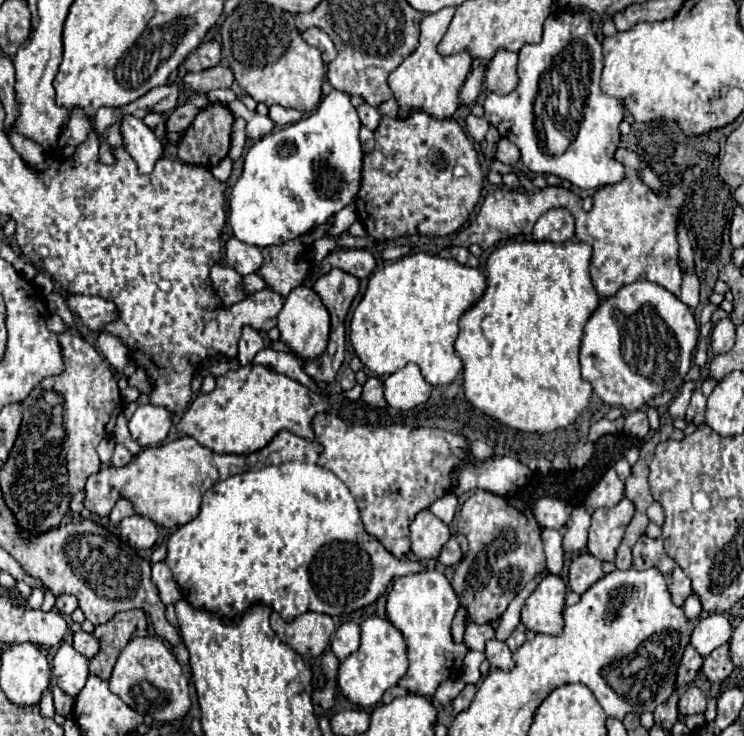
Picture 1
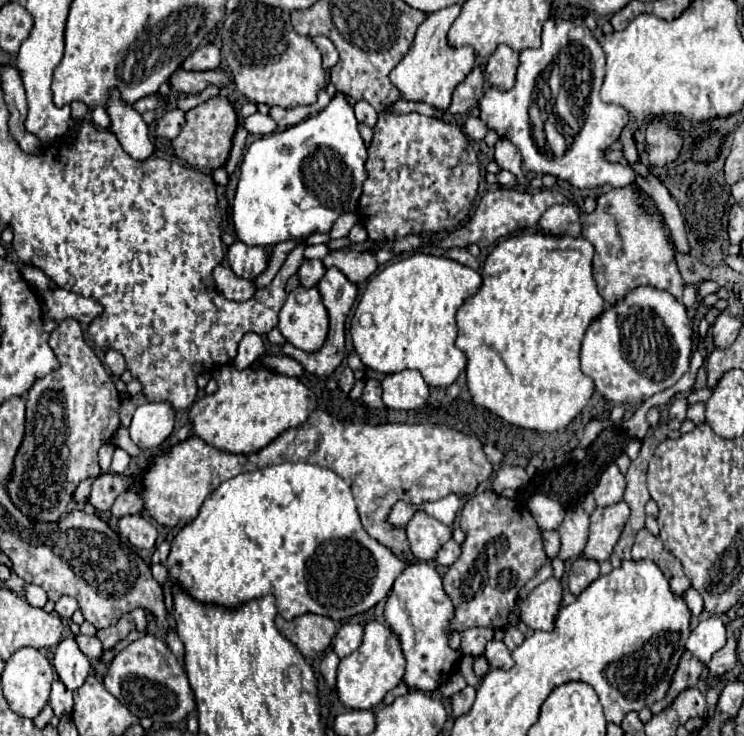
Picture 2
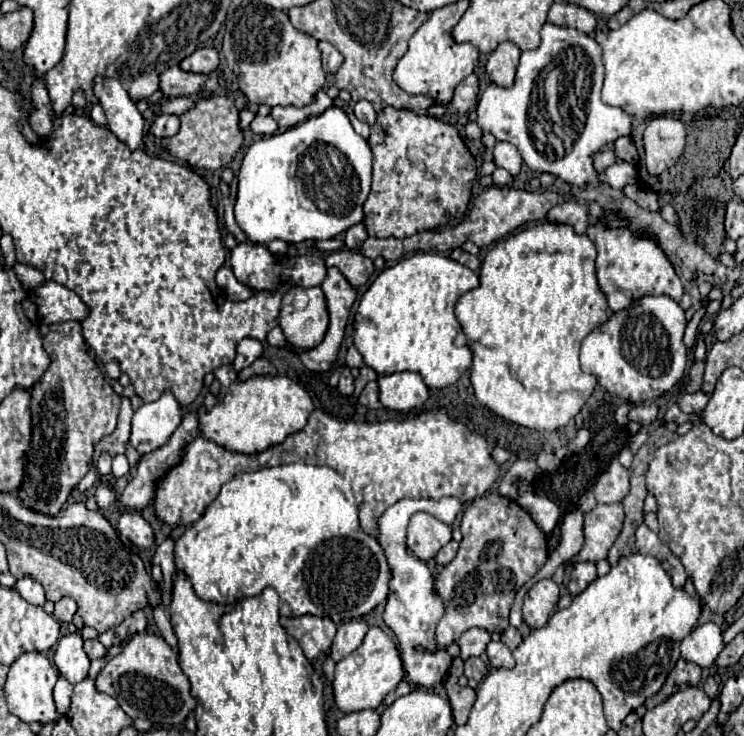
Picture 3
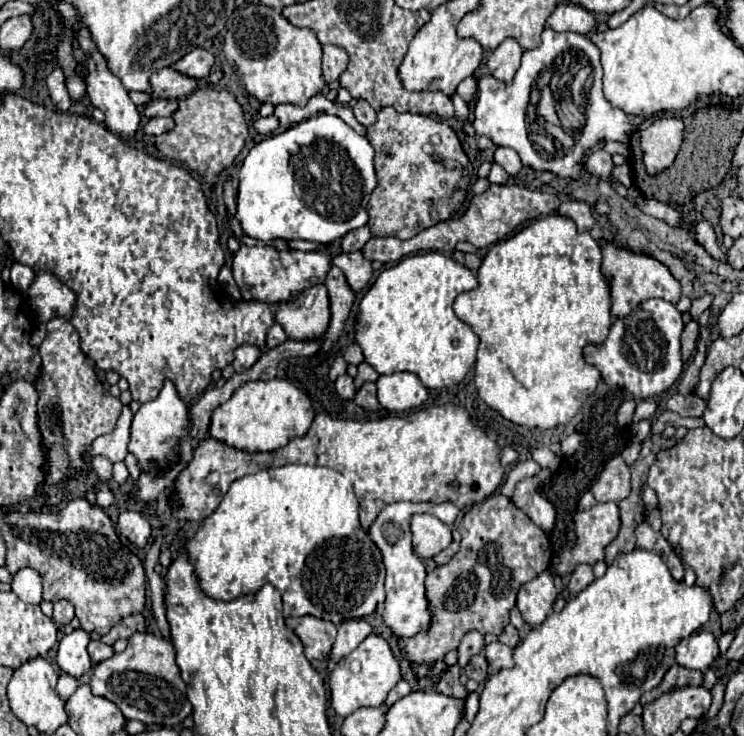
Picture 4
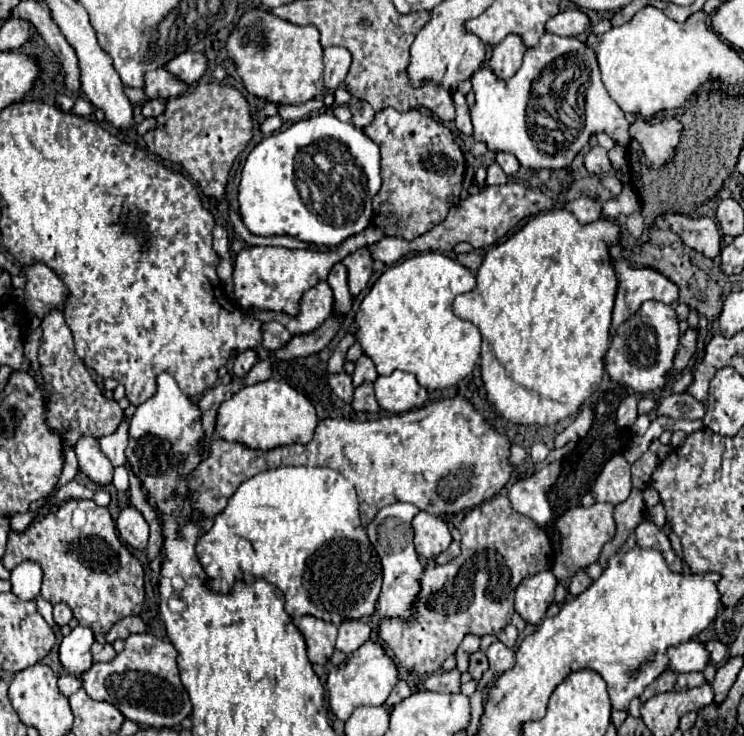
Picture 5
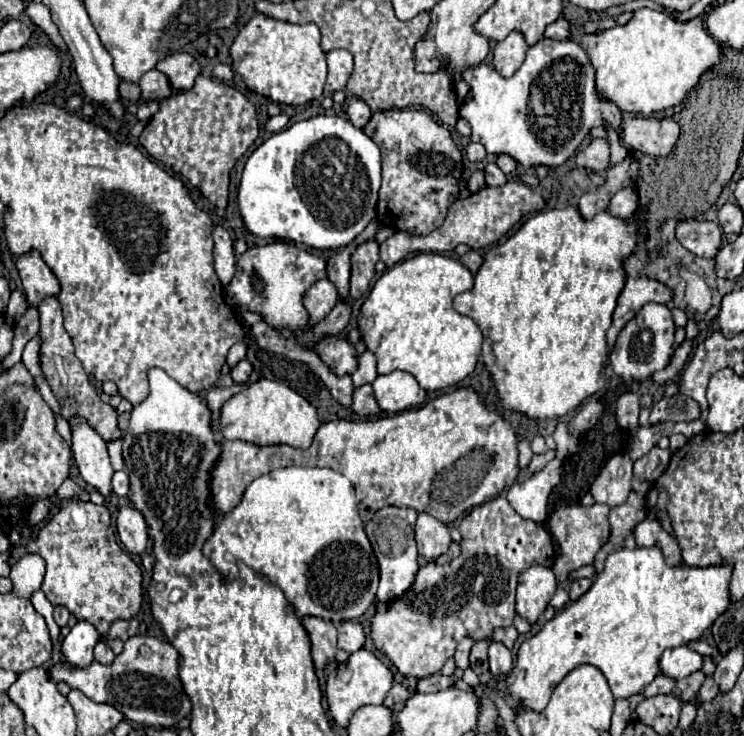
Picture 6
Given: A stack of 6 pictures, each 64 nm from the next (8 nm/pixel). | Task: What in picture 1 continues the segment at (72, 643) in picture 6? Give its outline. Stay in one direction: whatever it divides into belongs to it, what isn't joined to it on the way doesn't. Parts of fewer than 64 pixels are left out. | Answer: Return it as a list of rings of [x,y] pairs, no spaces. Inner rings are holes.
[[[62,644],[52,660],[52,674],[56,676],[58,688],[70,698],[76,698],[88,678],[88,660],[74,646]]]

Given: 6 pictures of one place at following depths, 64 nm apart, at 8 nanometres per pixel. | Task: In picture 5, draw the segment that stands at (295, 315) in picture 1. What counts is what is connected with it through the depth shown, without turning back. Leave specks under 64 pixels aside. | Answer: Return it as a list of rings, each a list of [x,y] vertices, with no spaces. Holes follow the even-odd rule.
[[[318,282],[314,288],[304,292],[300,300],[300,312],[296,316],[272,311],[255,311],[254,316],[262,322],[278,320],[282,326],[286,326],[286,330],[292,336],[296,336],[296,334],[310,334],[320,324],[324,324],[332,316],[332,306],[334,296],[330,286],[326,282]]]

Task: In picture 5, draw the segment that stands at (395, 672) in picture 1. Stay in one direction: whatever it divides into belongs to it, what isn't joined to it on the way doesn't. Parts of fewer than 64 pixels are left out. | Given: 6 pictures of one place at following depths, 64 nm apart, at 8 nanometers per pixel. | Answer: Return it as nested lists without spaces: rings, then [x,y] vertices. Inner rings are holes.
[[[364,642],[356,652],[352,652],[340,666],[336,666],[330,676],[328,676],[328,702],[330,710],[340,718],[348,720],[348,716],[358,708],[358,706],[382,706],[392,692],[392,688],[398,682],[398,668],[394,660],[386,654],[384,646],[378,642]]]

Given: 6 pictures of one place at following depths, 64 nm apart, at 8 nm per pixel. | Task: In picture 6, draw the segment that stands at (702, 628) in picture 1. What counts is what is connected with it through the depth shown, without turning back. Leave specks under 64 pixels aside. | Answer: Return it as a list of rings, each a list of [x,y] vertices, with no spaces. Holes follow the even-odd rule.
[[[690,646],[670,648],[664,652],[660,660],[660,672],[674,680],[682,680],[700,668],[702,668],[702,654],[698,654]]]

